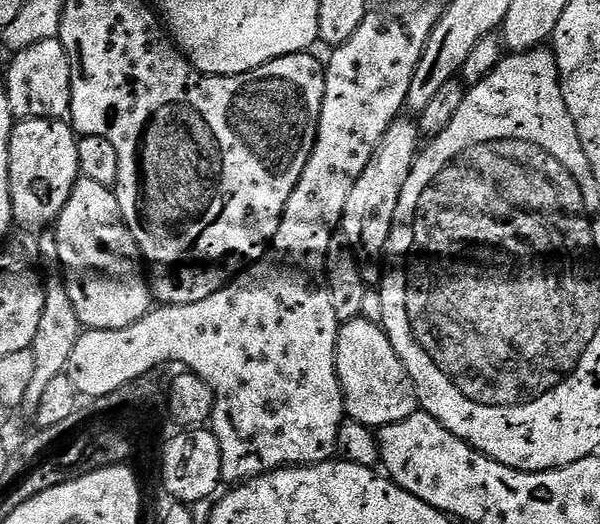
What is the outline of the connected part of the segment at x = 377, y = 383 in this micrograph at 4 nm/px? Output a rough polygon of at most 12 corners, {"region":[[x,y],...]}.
{"region":[[376,321],[340,327],[346,415],[378,430],[419,399]]}

